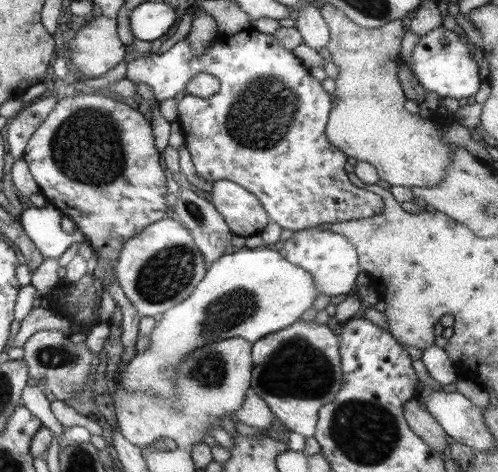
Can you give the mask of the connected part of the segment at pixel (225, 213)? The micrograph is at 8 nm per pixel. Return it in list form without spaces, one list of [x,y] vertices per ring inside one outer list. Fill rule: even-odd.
[[[217,180],[210,189],[211,204],[223,217],[232,234],[255,236],[268,220],[260,202],[250,192],[230,180]]]

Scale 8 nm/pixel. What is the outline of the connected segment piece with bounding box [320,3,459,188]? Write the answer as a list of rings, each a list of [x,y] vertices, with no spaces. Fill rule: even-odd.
[[[325,3],[324,6],[321,6],[320,16],[323,18],[323,21],[328,27],[328,42],[324,45],[331,55],[332,63],[337,67],[337,78],[334,79],[335,82],[335,91],[332,96],[332,105],[331,110],[328,114],[328,121],[324,128],[324,136],[327,138],[327,141],[334,147],[337,148],[340,152],[343,152],[345,157],[354,158],[357,161],[369,163],[377,172],[377,176],[381,180],[385,180],[390,186],[407,186],[407,188],[431,188],[432,186],[437,185],[441,182],[441,179],[447,175],[445,172],[445,167],[451,163],[452,152],[456,150],[453,145],[447,145],[439,135],[441,135],[441,128],[439,130],[435,128],[435,124],[429,124],[429,122],[421,122],[419,116],[411,116],[405,108],[403,107],[403,102],[405,102],[405,97],[403,97],[403,92],[401,91],[400,84],[397,79],[397,71],[400,61],[400,51],[401,51],[401,40],[403,37],[403,24],[401,20],[393,20],[388,24],[375,27],[375,28],[365,28],[359,27],[357,24],[354,24],[347,16],[343,15],[341,10],[335,8],[331,4]]]

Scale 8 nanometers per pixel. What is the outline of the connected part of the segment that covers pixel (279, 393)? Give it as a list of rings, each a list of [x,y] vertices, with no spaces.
[[[297,319],[277,332],[262,336],[252,344],[250,387],[253,393],[265,401],[273,416],[291,432],[304,438],[314,435],[317,412],[323,404],[333,400],[341,388],[338,336],[326,326],[312,321]]]

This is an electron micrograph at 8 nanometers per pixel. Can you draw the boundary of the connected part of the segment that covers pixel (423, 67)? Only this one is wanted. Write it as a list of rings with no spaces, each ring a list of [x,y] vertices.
[[[439,26],[419,38],[419,43],[412,50],[409,63],[419,85],[429,96],[441,99],[455,98],[462,102],[473,96],[481,84],[477,63],[473,61],[472,55],[473,52],[456,33]]]

